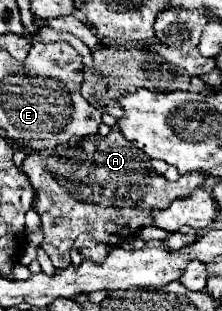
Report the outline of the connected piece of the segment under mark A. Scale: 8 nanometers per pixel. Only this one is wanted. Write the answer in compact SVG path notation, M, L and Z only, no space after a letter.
M112 130L108 136L96 134L88 138L72 138L72 142L60 144L52 150L32 152L26 156L22 168L32 186L38 190L36 210L44 228L42 248L56 268L66 268L70 264L70 248L80 234L88 234L108 246L120 246L128 236L152 224L148 222L148 210L164 208L172 200L192 194L192 190L196 190L206 178L206 174L184 174L176 182L166 180L162 174L156 174L154 168L150 168L150 158L134 142L126 140L120 130Z

